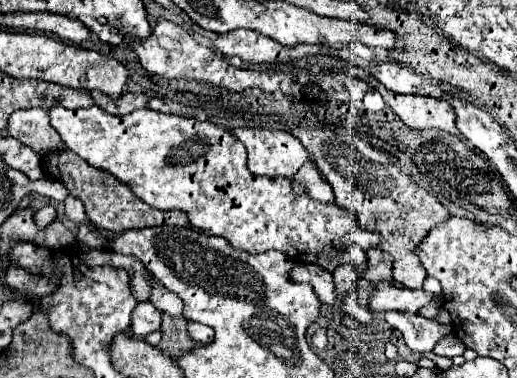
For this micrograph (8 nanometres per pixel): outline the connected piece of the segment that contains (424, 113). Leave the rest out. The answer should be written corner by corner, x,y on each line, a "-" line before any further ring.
350,67
348,71
356,73
368,85
378,89
386,103
396,103
396,111
402,111
402,117
414,121
414,129
444,129
452,135
460,135
454,123
454,109
442,97
426,97
426,95
400,95
386,89
380,81
376,81
370,73
360,67

